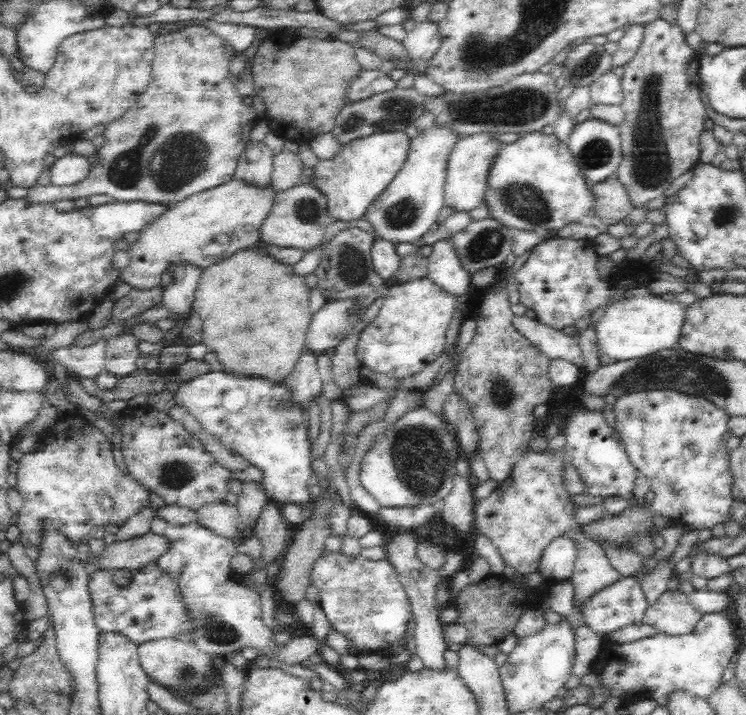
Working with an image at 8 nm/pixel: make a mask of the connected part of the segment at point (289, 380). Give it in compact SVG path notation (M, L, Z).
M304 348L292 372L285 378L285 384L291 388L292 398L303 408L308 408L314 396L318 396L322 388L322 381L317 369L318 354L309 348Z

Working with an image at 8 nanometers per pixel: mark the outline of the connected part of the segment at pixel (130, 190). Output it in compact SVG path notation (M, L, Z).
M190 25L155 38L155 57L148 87L135 100L124 116L107 124L105 141L97 150L97 161L89 175L72 186L34 185L27 200L32 204L55 203L68 198L78 199L107 194L118 202L160 203L170 210L189 196L227 183L235 178L240 155L250 141L250 131L258 118L236 90L238 77L230 70L235 51L215 32L202 25Z

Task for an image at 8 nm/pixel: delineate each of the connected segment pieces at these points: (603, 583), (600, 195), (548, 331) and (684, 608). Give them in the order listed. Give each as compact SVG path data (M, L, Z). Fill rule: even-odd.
M581 530L566 531L578 546L578 560L571 574L574 585L572 608L578 610L592 595L622 578L612 567L605 550L582 533Z
M616 176L593 184L591 191L595 196L593 215L606 226L625 221L635 208L626 187Z
M526 315L515 316L512 326L550 360L561 358L583 368L578 336L568 336L561 330L547 327L538 319Z
M667 588L655 604L645 610L643 623L651 624L658 632L678 636L692 632L701 616L688 594L679 588Z

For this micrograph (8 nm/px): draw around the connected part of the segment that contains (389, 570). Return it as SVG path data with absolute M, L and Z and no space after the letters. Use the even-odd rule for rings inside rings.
M325 552L314 562L310 582L318 588L319 602L324 609L326 618L334 630L342 632L350 638L360 652L380 654L391 642L402 638L406 632L408 618L412 616L411 604L405 586L399 581L399 576L394 566L385 558L383 560L367 560L361 555L355 558L339 552Z

